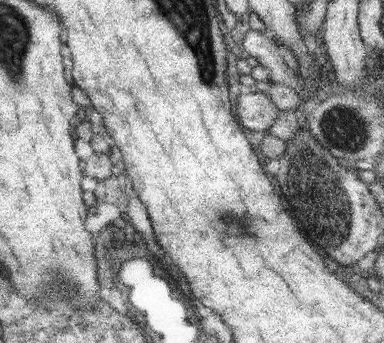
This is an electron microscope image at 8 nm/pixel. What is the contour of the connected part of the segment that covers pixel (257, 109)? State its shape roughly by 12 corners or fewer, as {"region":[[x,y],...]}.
{"region":[[245,90],[236,115],[255,134],[267,134],[281,115],[269,94]]}

